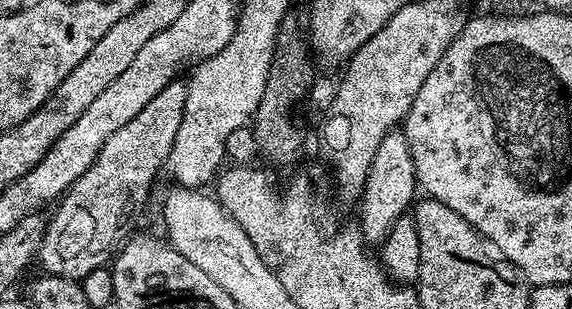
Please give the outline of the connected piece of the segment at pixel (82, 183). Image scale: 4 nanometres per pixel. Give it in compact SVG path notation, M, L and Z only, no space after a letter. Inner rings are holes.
M182 78L170 81L156 94L156 98L152 98L152 102L148 102L148 106L144 106L144 110L140 110L140 114L136 114L136 118L132 118L132 122L124 122L124 126L120 126L112 138L103 142L92 166L88 166L88 170L80 174L78 181L66 191L65 196L57 201L53 209L54 217L45 221L42 240L38 244L36 260L38 264L42 263L43 273L81 282L85 276L92 274L92 270L107 267L108 261L131 231L130 223L134 220L142 188L153 182L158 171L163 171L172 150L172 142L176 142L176 130L180 130L180 118L184 116L184 98L188 98L186 83Z

